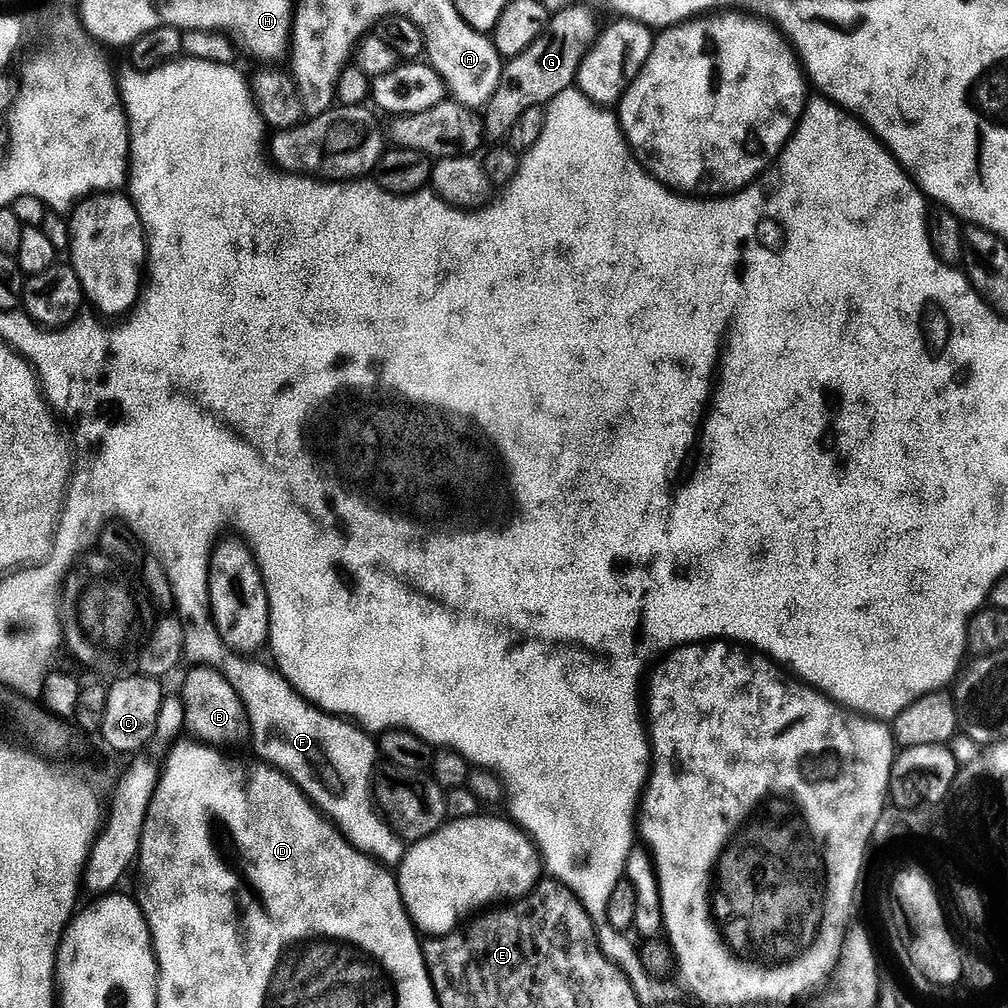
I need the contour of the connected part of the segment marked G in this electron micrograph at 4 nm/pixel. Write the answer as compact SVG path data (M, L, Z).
M575 6L559 9L549 19L548 29L540 35L538 42L503 65L498 88L482 112L487 139L492 142L503 141L527 111L543 109L558 94L573 87L584 55L590 51L601 31L602 24L596 21L590 9Z

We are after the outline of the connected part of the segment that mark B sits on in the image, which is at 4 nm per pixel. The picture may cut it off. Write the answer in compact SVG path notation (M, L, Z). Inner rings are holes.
M193 667L184 680L184 726L193 741L215 750L232 750L247 745L252 739L250 718L242 698L230 686L230 682L216 669Z

